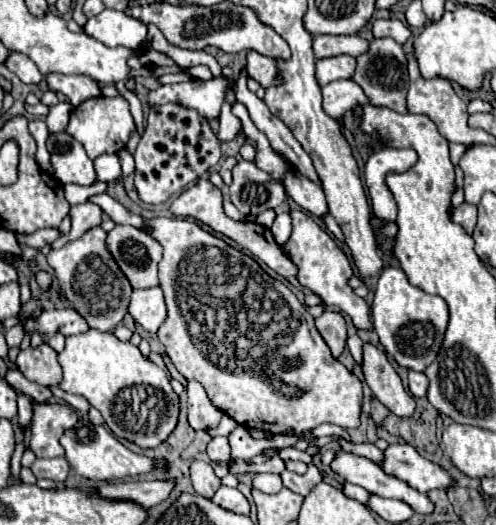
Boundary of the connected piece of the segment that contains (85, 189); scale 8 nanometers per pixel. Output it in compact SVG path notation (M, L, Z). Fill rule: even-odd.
M66 184L63 186L64 195L69 204L81 204L88 201L88 196L100 194L108 190L108 184L92 184L92 186L80 186Z

